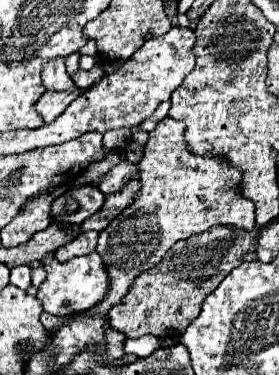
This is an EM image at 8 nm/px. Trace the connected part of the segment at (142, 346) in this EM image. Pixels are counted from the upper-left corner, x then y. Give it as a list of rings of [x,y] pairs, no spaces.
[[[142,335],[136,339],[126,337],[124,339],[124,353],[126,355],[136,355],[136,357],[148,357],[152,351],[160,347],[160,339],[154,335]]]

